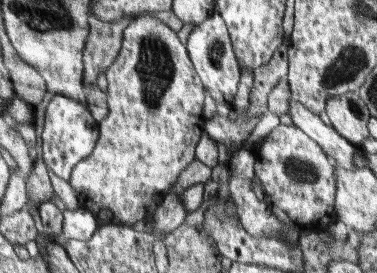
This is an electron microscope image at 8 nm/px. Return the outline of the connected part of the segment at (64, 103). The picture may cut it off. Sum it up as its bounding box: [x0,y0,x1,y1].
[39,95,100,181]

